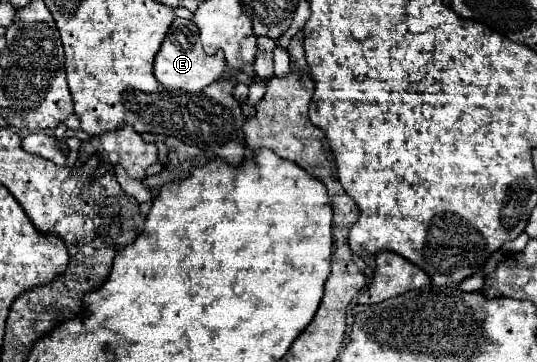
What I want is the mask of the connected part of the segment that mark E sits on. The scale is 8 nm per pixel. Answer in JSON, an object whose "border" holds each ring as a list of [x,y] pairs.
{"border":[[[175,18],[173,24],[169,26],[169,32],[155,56],[155,78],[171,90],[187,90],[187,92],[197,92],[209,86],[211,82],[219,80],[221,74],[225,72],[225,58],[221,52],[217,54],[205,54],[201,48],[201,40],[197,34],[197,24],[191,20]]]}

